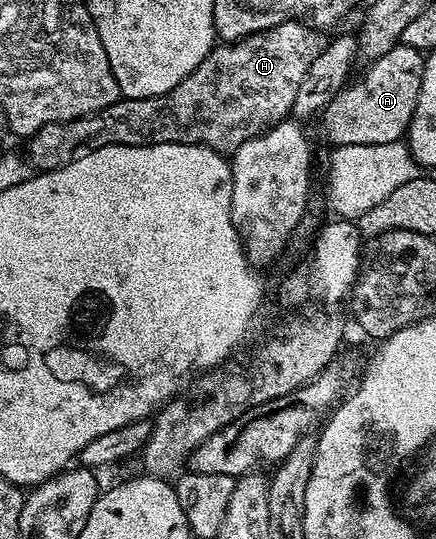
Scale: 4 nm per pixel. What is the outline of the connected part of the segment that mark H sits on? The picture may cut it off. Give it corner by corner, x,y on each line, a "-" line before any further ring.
295,19
293,21
285,21
271,29
266,29
262,33
252,33
240,41
215,44
210,54
200,63
200,67
196,67
196,71
192,71
192,75
188,75
180,83
176,83
176,87
172,87
172,91
168,91
164,95
156,95
148,99
132,99
131,97
126,97
125,99
119,99
116,104
109,105
108,108
100,110
99,113
40,127
40,131
36,131
34,136
29,138
28,145
30,145
30,153
28,152
28,160
34,166
35,170
38,171
63,169
64,167
68,167
68,163
76,163
76,159
80,159
100,147
108,147
109,145
159,145
160,143
206,145
210,149
215,149
217,153
233,155
240,147
240,143
244,143
248,139
260,135
264,130
276,124
276,122
285,121
293,114
294,104
296,103
296,91
300,91
300,83
303,81
304,75
308,75
308,67
312,67
312,59
316,59
316,55
320,55
320,51
324,51
327,40
328,37
325,32
315,31
309,24

